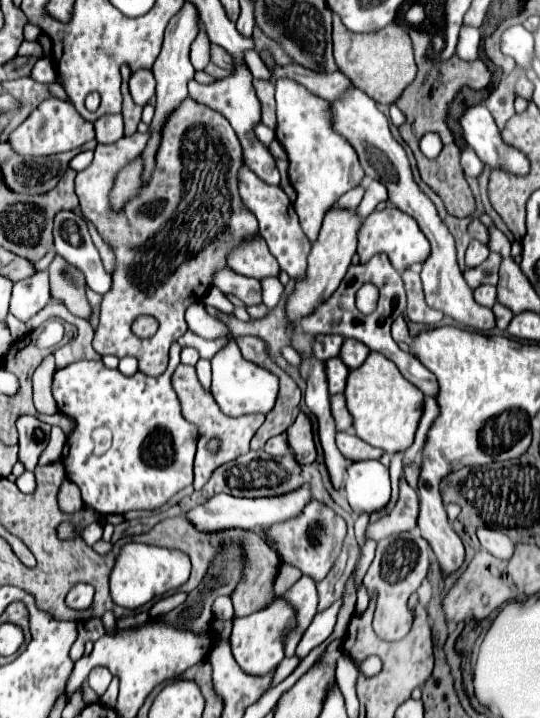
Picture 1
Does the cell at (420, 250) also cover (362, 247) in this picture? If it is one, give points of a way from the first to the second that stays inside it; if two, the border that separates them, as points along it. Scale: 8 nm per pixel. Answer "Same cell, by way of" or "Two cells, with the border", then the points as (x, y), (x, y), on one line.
Same cell, by way of (417, 251), (401, 243)

